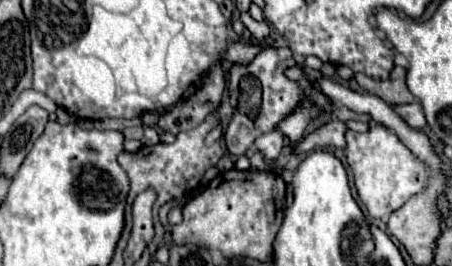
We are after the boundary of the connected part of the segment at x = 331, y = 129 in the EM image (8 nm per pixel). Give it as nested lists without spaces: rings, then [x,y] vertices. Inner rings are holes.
[[[341,120],[323,124],[315,132],[311,132],[309,136],[305,136],[303,144],[299,144],[299,148],[295,148],[295,152],[311,152],[317,146],[319,148],[325,148],[325,146],[345,148],[345,132],[347,132],[347,126]]]

